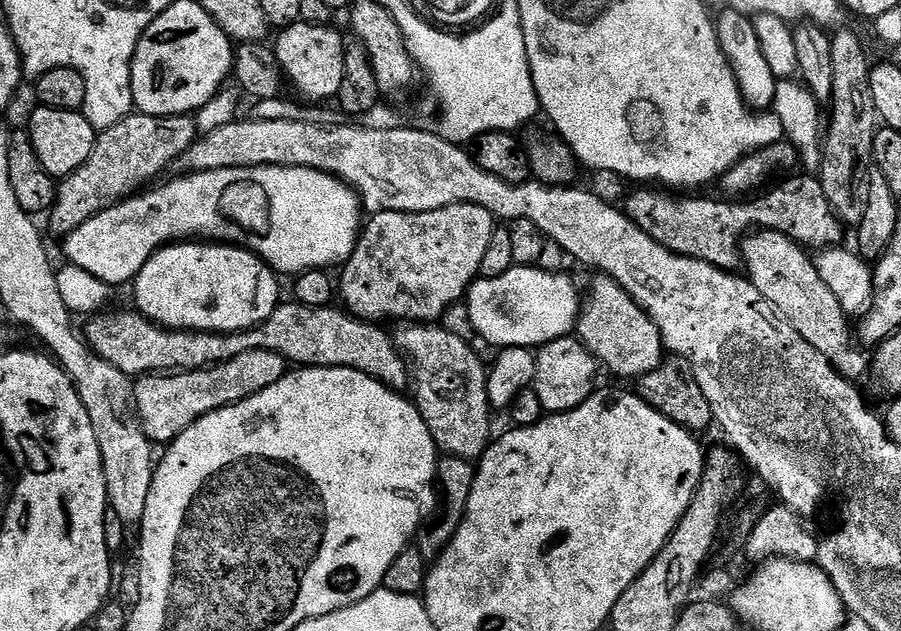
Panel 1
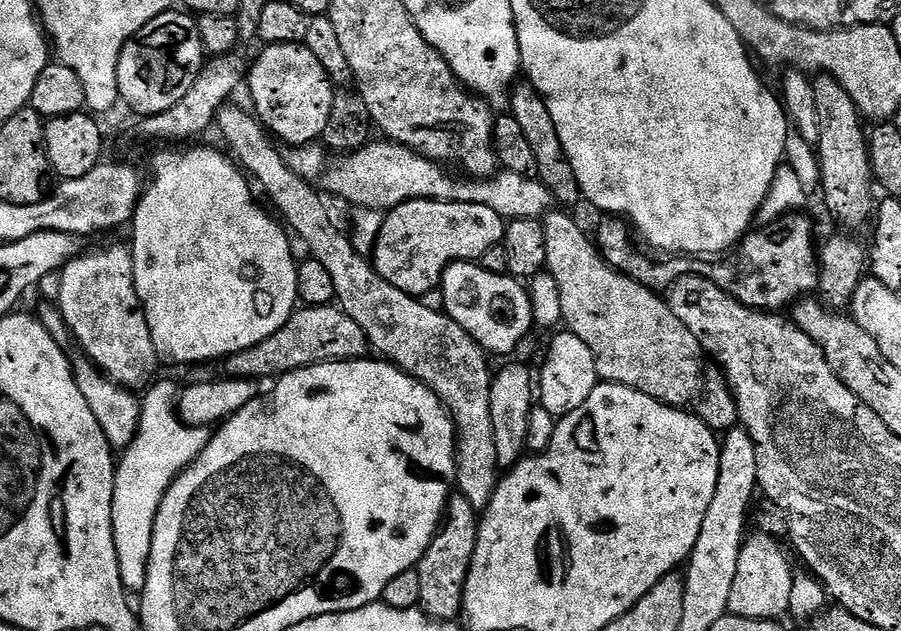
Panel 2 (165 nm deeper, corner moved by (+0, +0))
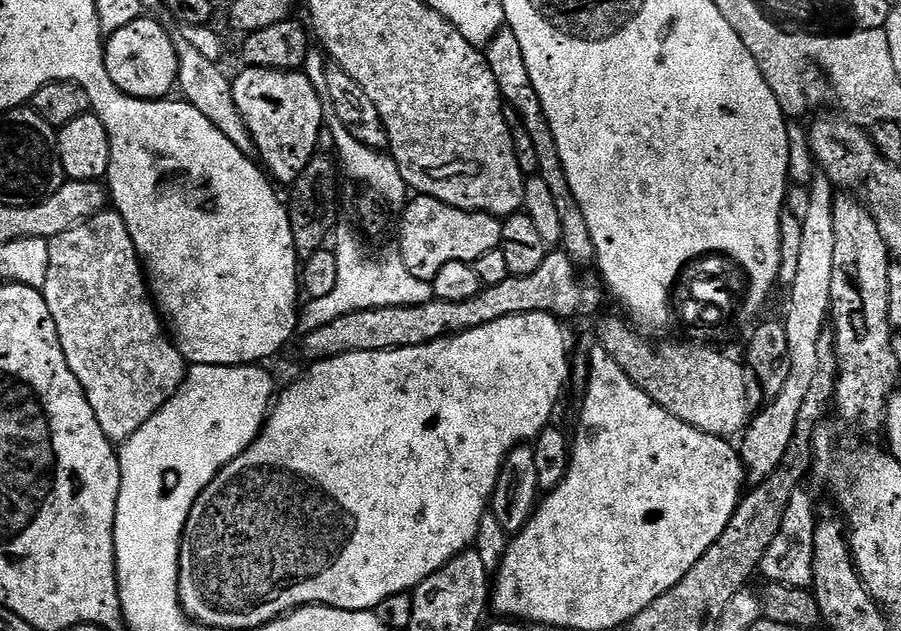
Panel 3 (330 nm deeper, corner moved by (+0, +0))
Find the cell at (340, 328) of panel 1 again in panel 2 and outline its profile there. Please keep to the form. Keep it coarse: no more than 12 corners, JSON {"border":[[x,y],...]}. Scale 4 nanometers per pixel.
{"border":[[339,306],[297,307],[278,330],[222,361],[263,381],[367,357],[366,330]]}

